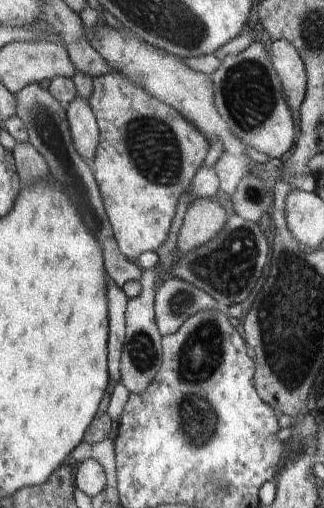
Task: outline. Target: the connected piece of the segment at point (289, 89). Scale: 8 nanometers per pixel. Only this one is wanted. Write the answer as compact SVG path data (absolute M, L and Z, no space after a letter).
M274 40L268 54L287 106L291 111L297 111L306 89L305 69L298 52L287 41Z

